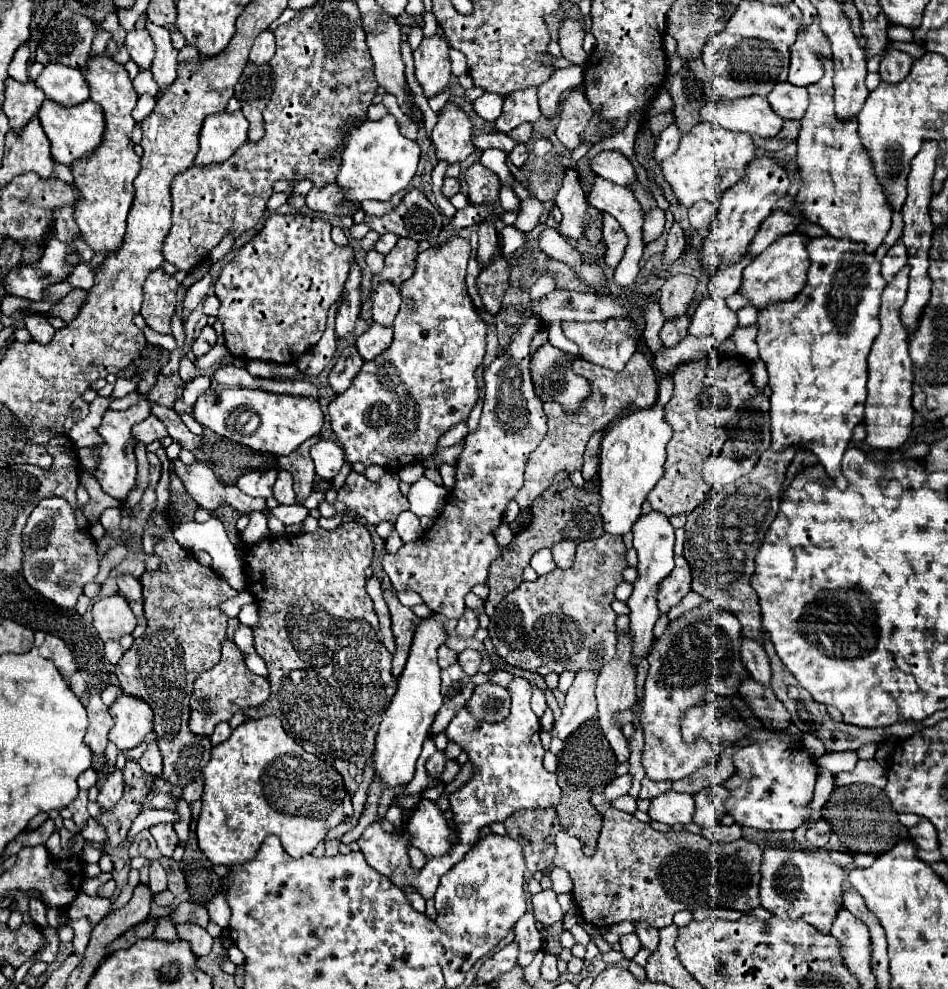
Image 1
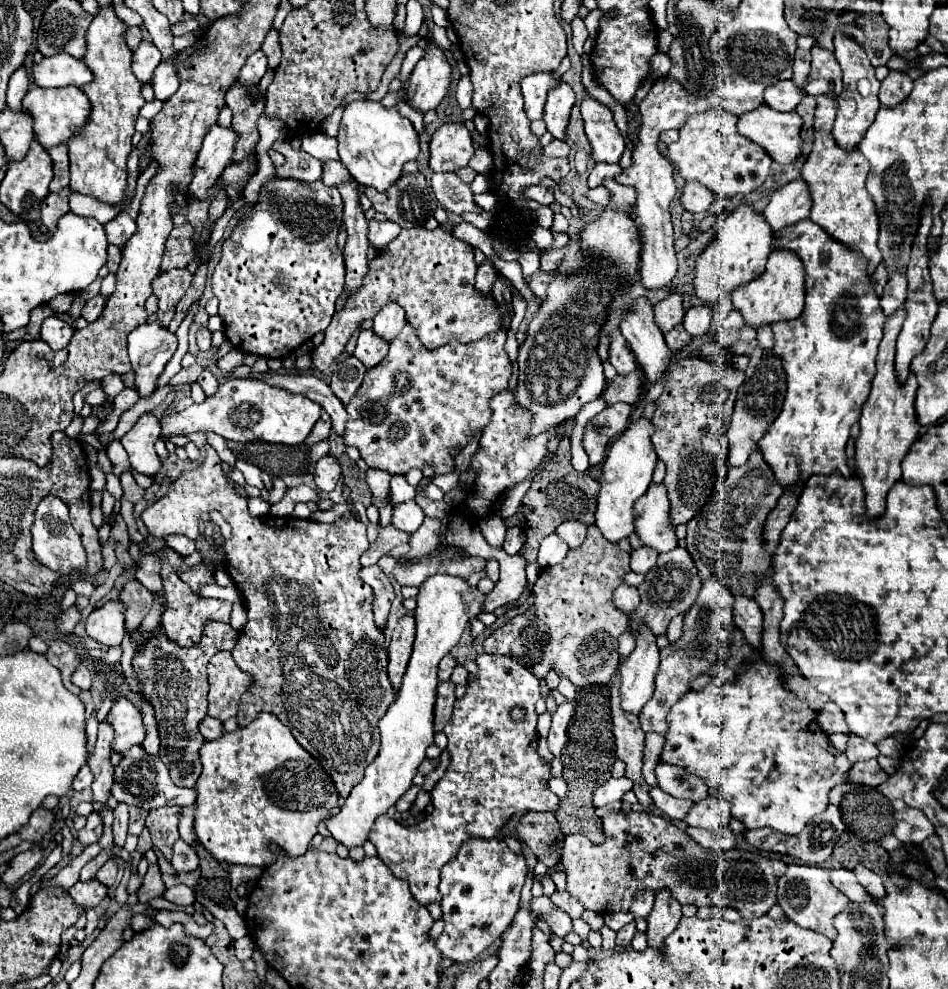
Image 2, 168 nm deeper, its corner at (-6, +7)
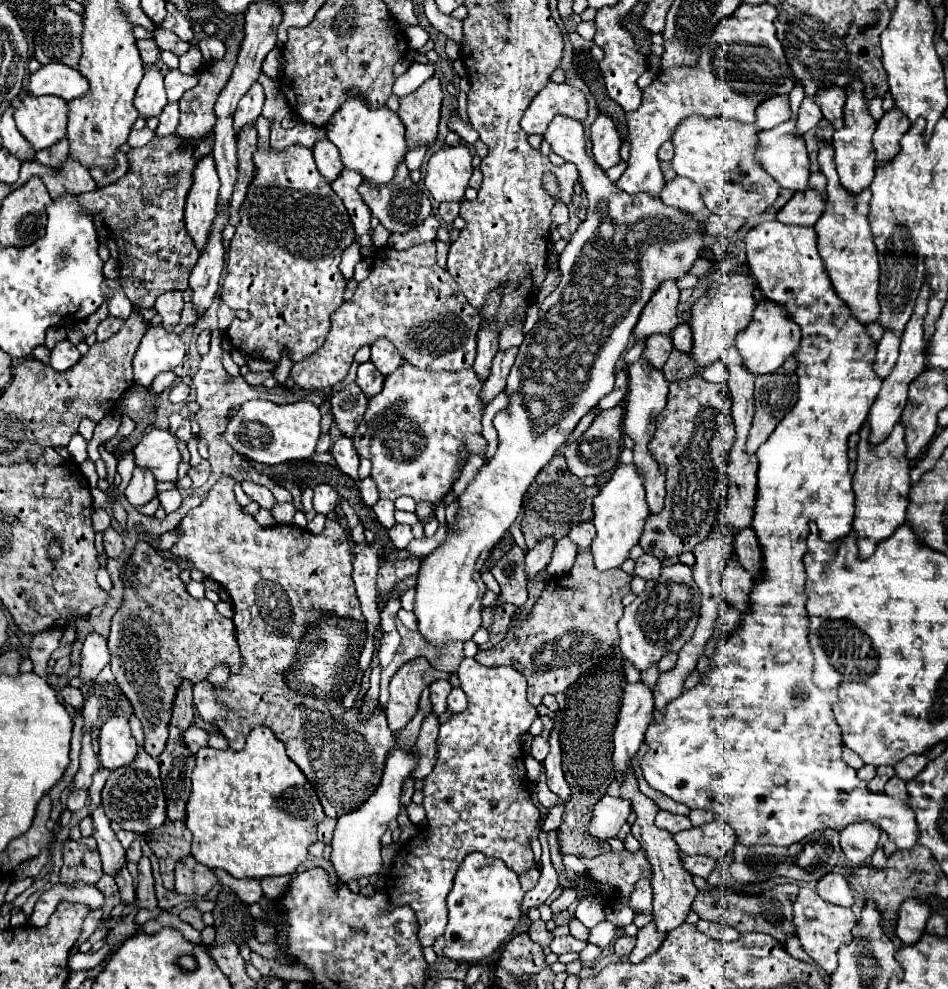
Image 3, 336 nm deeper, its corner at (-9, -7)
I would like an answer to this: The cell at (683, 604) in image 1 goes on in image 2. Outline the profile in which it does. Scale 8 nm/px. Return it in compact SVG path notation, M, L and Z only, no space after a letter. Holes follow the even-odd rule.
M675 616L667 628L667 640L669 642L677 642L681 638L683 632L683 616Z

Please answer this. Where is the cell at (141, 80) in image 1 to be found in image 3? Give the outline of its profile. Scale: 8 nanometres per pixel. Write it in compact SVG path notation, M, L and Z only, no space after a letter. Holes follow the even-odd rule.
M168 70L166 72L166 92L168 92L168 102L180 102L182 94L196 86L198 76L196 74L182 74L180 70Z

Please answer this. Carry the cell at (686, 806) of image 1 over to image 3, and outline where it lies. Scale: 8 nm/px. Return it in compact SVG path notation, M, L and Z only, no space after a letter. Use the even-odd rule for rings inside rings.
M660 810L658 816L656 816L656 826L664 828L664 830L668 830L672 834L676 834L680 830L692 828L692 822L690 822L688 816L676 816L676 814L670 814L666 810Z

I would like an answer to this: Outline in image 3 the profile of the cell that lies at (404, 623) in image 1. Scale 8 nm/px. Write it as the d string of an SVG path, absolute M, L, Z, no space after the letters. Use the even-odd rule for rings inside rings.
M418 656L398 668L390 680L390 700L386 704L386 716L392 732L402 730L418 710L418 698L426 686L438 678L450 678L434 670L426 658Z

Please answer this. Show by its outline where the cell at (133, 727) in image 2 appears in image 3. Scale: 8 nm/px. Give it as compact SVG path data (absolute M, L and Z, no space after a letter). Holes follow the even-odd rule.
M110 718L100 728L100 762L108 770L122 768L130 764L138 754L138 744L130 734L126 718Z

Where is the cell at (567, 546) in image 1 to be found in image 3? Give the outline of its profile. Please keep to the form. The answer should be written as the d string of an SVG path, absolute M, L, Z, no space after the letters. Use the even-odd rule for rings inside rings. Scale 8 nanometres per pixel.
M584 522L584 524L578 524L574 526L570 532L568 532L568 538L580 548L580 550L588 550L592 540L594 540L594 524L592 522Z

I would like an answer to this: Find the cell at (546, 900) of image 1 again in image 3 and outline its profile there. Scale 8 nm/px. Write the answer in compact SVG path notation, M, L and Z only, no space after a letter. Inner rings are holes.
M568 934L568 936L558 936L558 938L554 938L552 944L550 944L550 950L552 950L554 954L566 954L566 952L580 952L584 946L586 946L586 942L576 940L574 936Z

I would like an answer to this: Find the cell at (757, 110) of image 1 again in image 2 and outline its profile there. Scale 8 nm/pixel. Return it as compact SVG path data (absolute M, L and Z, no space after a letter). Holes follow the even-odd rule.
M757 108L739 116L737 130L759 144L775 162L791 164L801 156L801 116L793 112L775 112L771 108Z

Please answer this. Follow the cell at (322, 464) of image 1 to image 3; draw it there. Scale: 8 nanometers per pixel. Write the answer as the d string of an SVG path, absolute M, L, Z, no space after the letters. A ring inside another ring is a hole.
M318 484L314 488L314 510L318 514L328 514L338 504L338 492L330 484Z

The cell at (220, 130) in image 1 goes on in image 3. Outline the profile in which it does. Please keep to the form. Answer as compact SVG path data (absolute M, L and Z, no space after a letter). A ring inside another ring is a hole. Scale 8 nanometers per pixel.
M212 154L202 156L192 172L192 188L186 200L186 228L194 238L198 250L204 248L210 226L216 218L216 196L220 180L216 176L216 164Z

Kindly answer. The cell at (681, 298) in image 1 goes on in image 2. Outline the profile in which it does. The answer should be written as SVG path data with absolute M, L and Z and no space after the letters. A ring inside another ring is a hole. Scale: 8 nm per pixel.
M669 294L665 300L655 304L653 310L655 310L655 324L663 334L681 324L681 318L685 314L679 294Z

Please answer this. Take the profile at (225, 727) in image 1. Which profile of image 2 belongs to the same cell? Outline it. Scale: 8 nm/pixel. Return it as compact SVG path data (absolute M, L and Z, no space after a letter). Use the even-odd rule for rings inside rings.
M205 716L205 718L201 720L201 724L199 724L199 732L201 732L201 736L203 736L205 740L215 740L215 738L219 738L219 736L223 734L223 724L217 722L215 718Z

